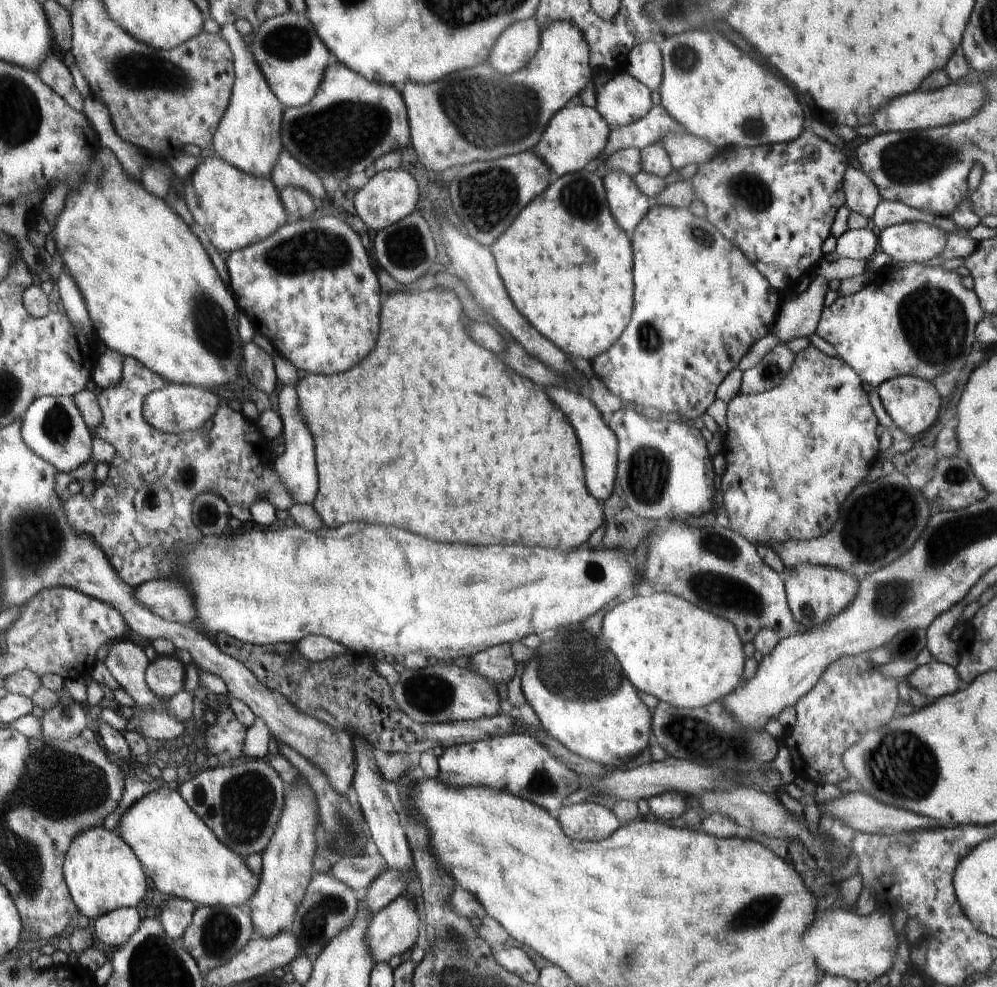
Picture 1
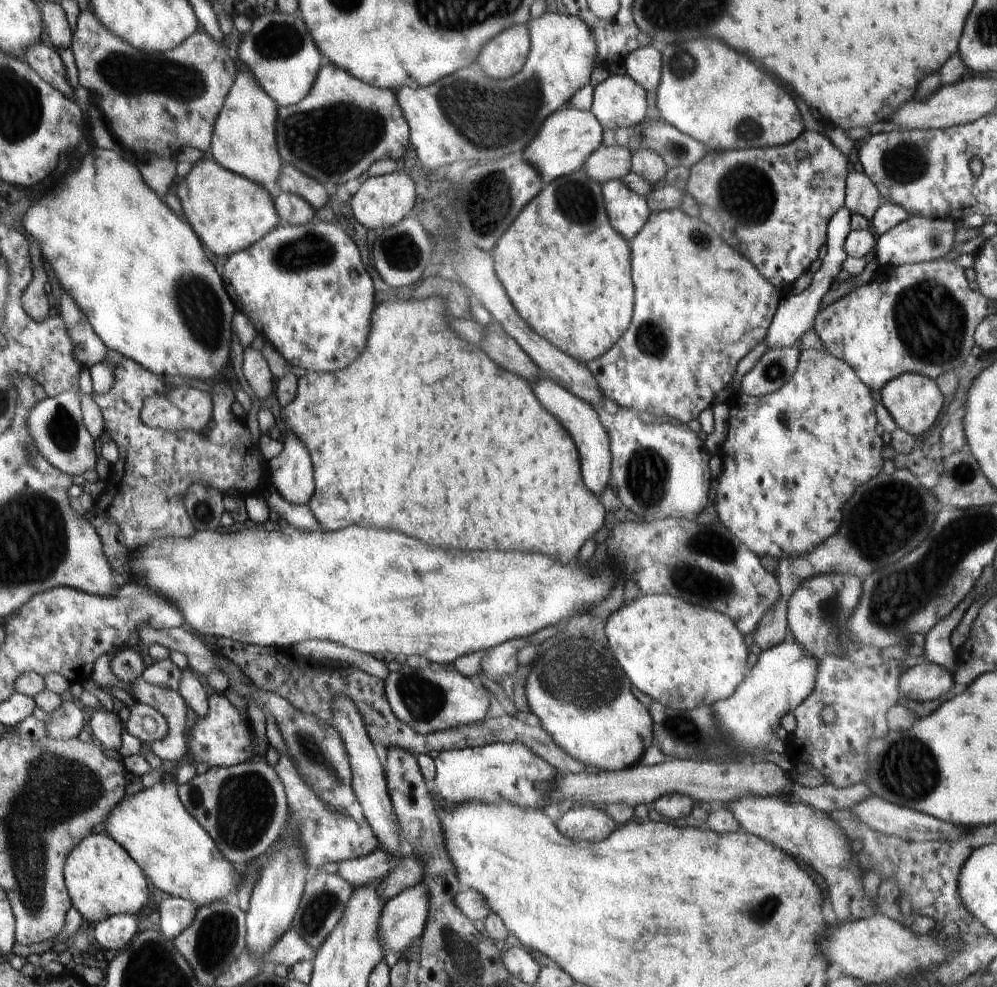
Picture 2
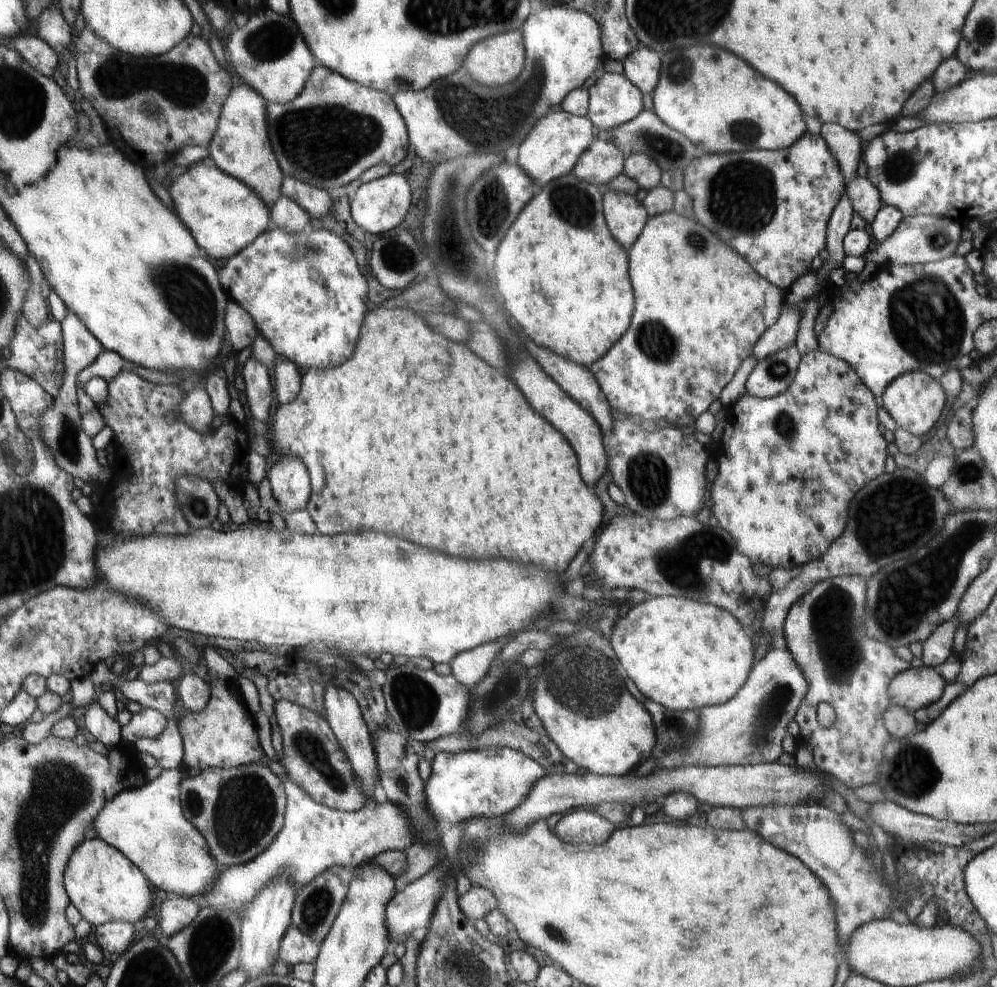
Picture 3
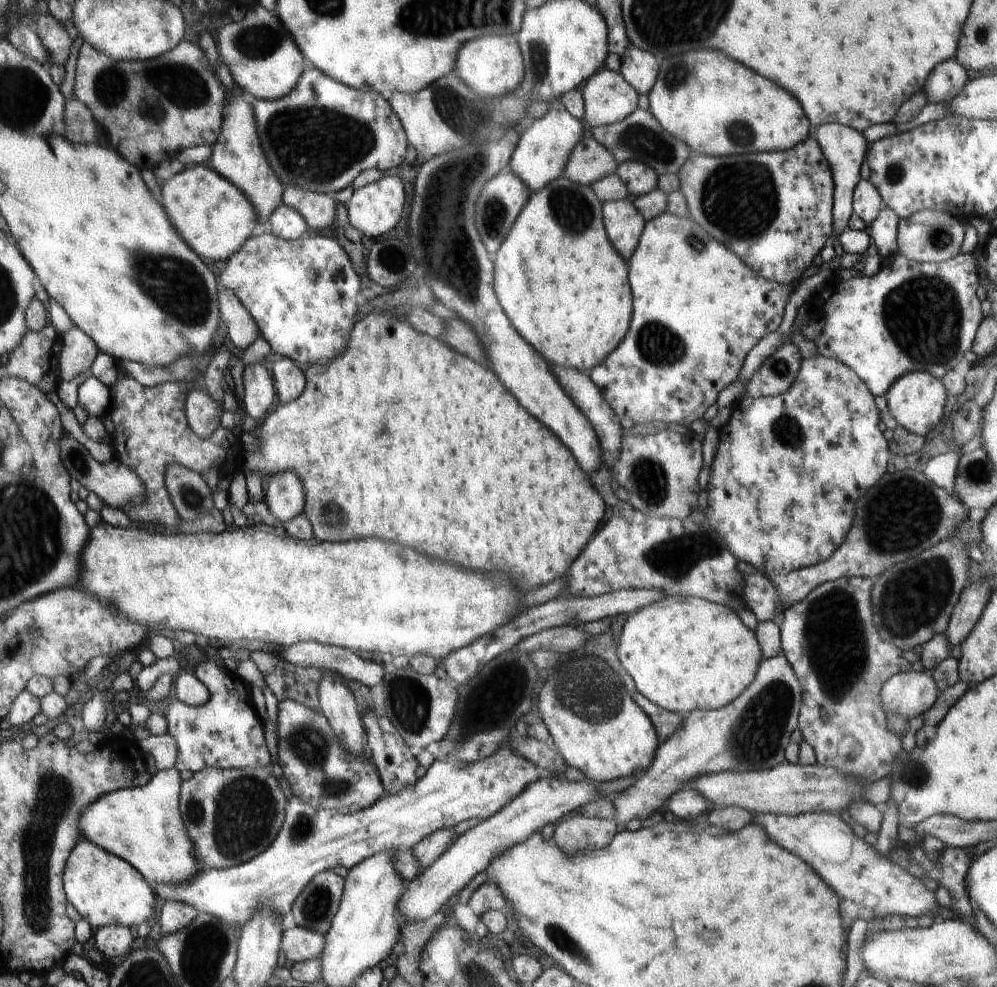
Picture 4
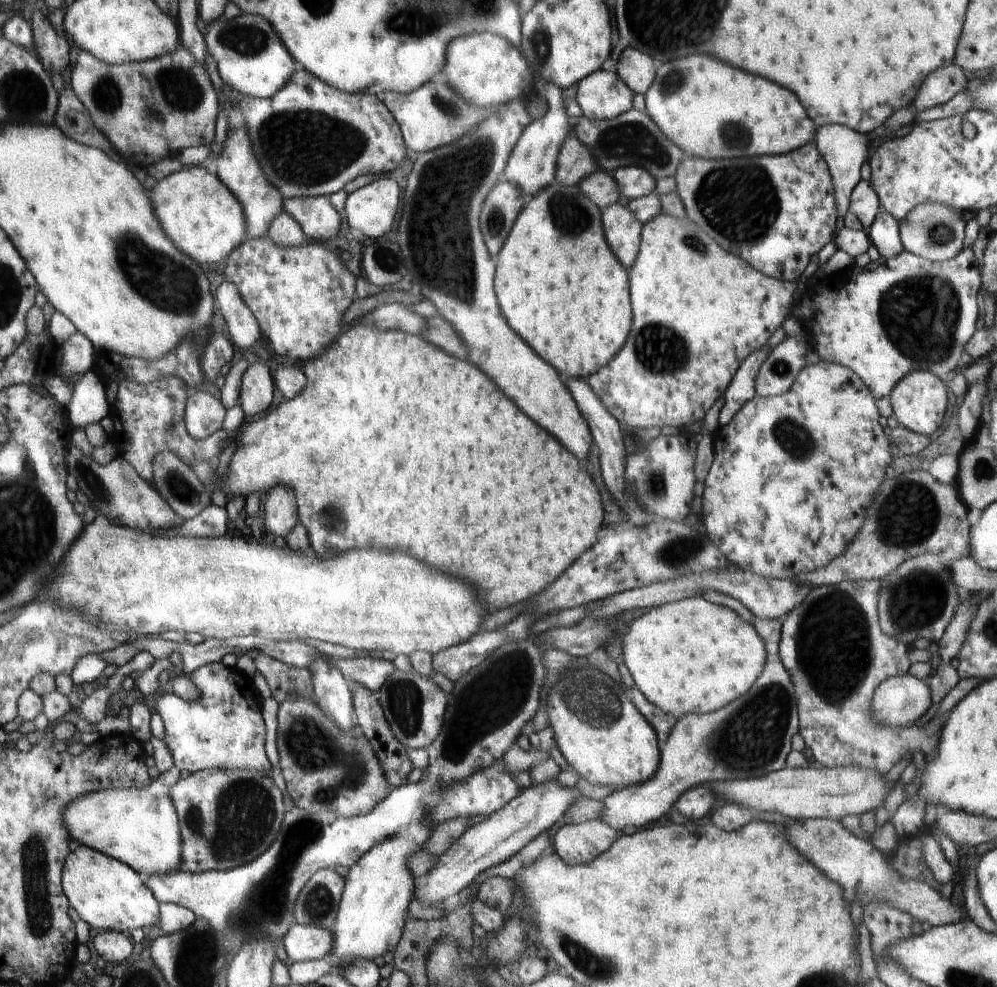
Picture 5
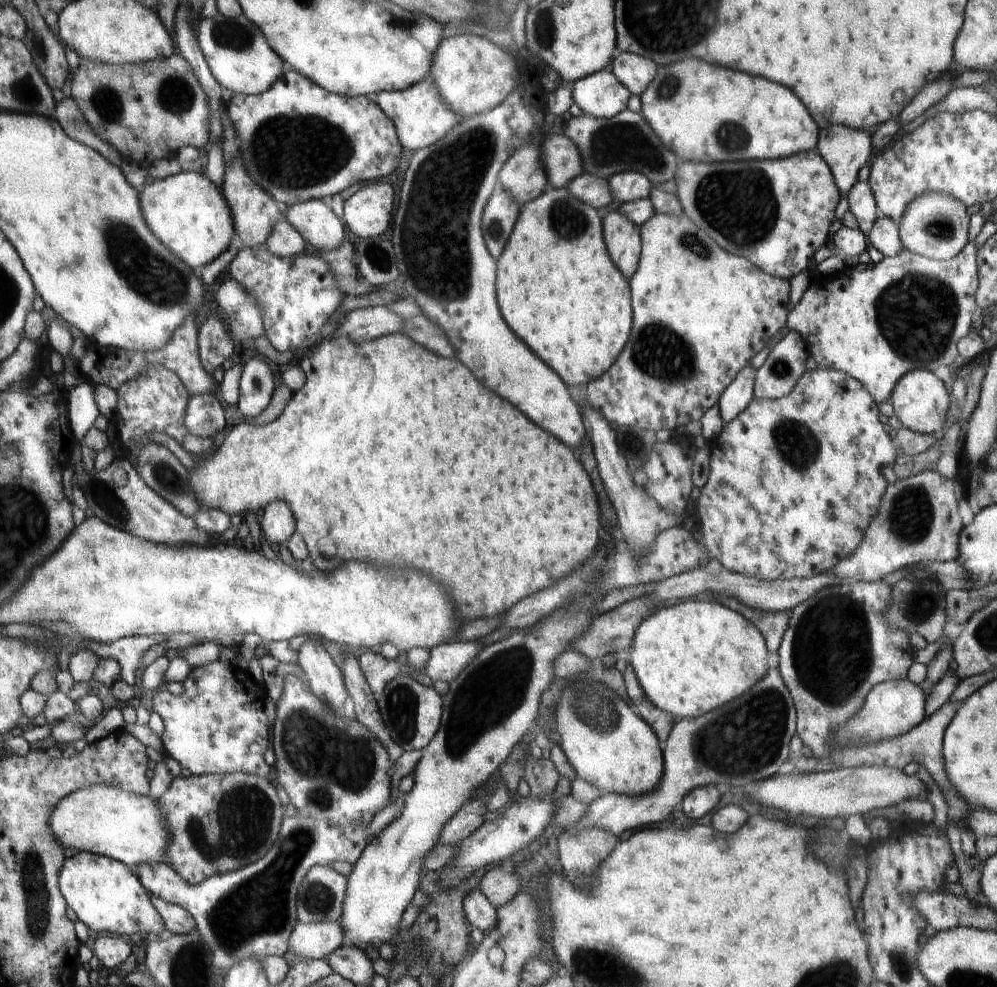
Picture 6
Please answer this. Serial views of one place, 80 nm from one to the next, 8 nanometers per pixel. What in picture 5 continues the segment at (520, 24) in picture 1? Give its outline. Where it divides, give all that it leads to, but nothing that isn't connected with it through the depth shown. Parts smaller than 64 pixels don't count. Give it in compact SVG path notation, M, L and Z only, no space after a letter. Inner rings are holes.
M476 32L464 34L451 42L444 71L448 84L456 90L460 98L468 100L470 106L491 108L518 100L520 96L527 96L533 85L532 70L527 63L507 38Z

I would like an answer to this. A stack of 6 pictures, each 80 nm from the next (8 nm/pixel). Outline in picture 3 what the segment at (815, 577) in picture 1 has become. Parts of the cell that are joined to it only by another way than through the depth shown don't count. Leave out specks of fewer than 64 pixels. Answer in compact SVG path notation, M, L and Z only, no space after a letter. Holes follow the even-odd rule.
M858 575L820 581L789 608L781 640L781 645L789 650L808 683L807 693L795 714L800 728L798 746L810 746L817 769L834 776L852 789L877 782L880 765L883 764L884 747L892 738L882 720L882 715L891 704L887 686L899 672L912 667L911 663L900 659L891 646L866 634L866 589L866 580ZM820 702L826 702L834 708L836 719L829 728L821 726L816 719L816 708Z

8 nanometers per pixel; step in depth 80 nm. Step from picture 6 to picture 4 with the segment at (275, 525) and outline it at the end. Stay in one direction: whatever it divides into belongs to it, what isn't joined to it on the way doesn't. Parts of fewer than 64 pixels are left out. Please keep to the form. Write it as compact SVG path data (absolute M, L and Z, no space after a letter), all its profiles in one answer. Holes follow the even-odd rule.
M294 471L272 475L264 486L264 500L276 522L285 525L304 512L306 490Z

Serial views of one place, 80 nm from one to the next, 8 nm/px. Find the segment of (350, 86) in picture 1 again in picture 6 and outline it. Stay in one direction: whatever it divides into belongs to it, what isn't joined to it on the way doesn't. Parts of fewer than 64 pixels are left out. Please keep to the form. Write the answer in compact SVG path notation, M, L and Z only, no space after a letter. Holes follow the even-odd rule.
M290 65L288 74L276 80L272 90L257 95L236 93L226 103L226 109L225 120L235 128L236 138L240 138L241 158L248 162L251 178L276 202L288 207L312 199L324 200L356 182L365 184L366 180L378 180L398 168L402 148L395 123L373 96L351 97L324 92L320 85L310 82Z

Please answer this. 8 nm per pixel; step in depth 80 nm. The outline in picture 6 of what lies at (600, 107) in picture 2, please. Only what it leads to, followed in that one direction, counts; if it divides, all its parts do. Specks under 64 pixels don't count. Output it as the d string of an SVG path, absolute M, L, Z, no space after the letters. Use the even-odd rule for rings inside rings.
M601 70L571 84L573 102L583 113L607 119L627 108L631 91L611 71Z

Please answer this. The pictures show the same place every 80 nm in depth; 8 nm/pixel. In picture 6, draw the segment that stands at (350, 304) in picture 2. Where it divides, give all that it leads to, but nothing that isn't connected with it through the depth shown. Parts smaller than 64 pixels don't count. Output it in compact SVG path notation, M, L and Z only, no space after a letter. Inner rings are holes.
M239 247L236 257L226 271L236 279L250 294L253 294L258 304L263 308L264 334L278 352L291 350L297 355L314 348L321 340L318 331L325 324L325 320L340 306L344 290L340 288L339 276L326 259L321 259L318 253L314 255L298 255L295 257L277 257L267 247L247 249Z

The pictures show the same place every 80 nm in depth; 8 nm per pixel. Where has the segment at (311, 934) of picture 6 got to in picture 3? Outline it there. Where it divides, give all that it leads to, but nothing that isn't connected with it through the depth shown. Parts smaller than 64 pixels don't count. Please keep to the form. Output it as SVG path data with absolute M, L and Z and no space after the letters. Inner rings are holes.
M291 926L282 940L279 960L289 968L299 963L313 963L319 956L320 945L308 933Z

